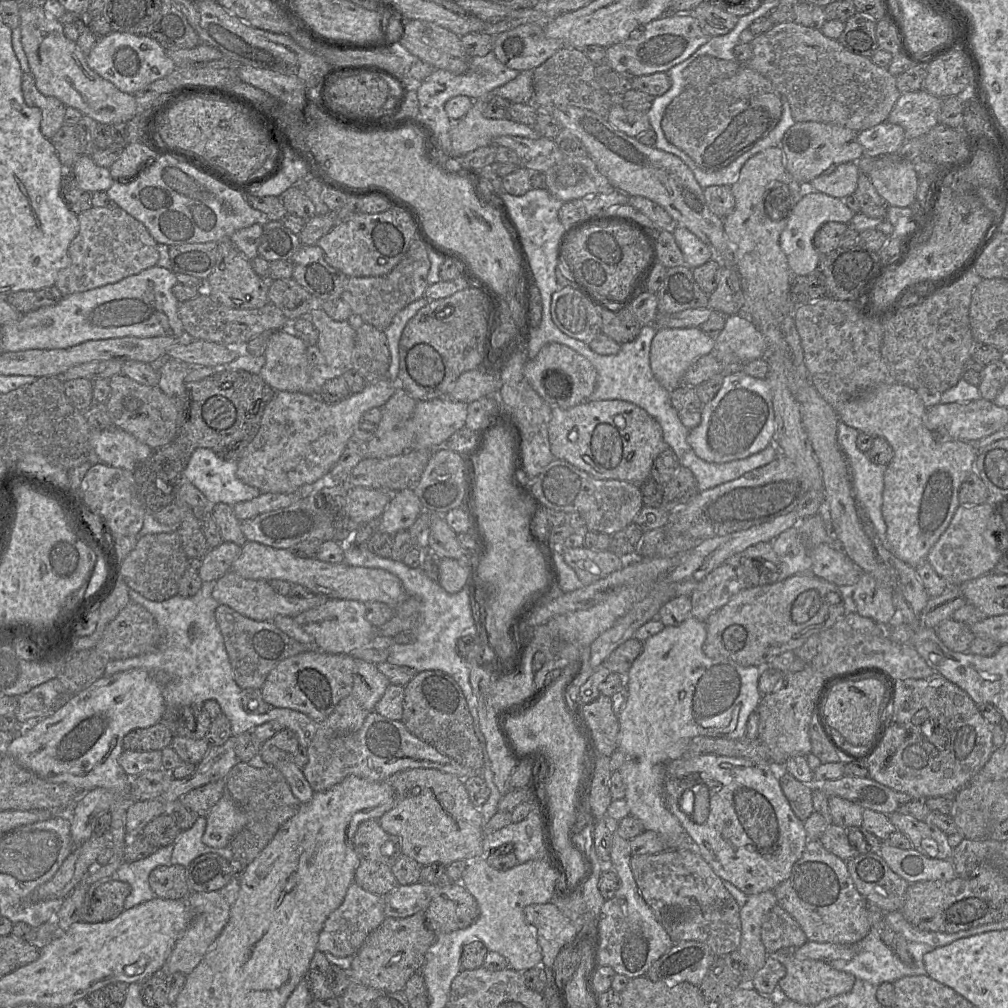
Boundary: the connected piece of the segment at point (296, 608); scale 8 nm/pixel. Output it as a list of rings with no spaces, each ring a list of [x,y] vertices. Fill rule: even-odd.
[[[232,570],[216,580],[212,596],[219,604],[227,605],[250,619],[267,622],[272,622],[279,615],[294,619],[297,615],[320,606],[328,600],[325,595],[314,595],[309,598],[283,596],[273,590],[269,581],[243,578]]]

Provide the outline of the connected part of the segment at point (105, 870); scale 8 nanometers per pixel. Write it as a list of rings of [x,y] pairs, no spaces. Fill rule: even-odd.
[[[131,669],[116,673],[112,676],[102,676],[86,689],[73,695],[71,699],[52,715],[39,720],[35,724],[17,734],[14,739],[3,748],[21,766],[31,770],[39,777],[53,783],[66,783],[82,792],[97,787],[112,790],[119,795],[119,801],[111,808],[111,826],[109,845],[113,852],[113,860],[107,865],[95,867],[86,876],[88,885],[103,880],[113,879],[111,876],[123,862],[124,849],[129,841],[126,834],[125,822],[128,803],[130,802],[131,778],[124,772],[119,763],[119,757],[124,751],[123,739],[127,733],[138,728],[148,728],[161,721],[165,711],[161,686],[154,674],[145,669]]]

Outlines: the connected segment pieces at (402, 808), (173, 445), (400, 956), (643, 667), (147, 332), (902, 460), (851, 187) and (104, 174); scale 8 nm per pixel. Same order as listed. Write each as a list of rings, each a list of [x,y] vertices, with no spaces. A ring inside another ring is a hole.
[[[423,768],[404,770],[389,778],[395,803],[378,822],[385,832],[399,837],[402,854],[422,866],[433,863],[447,866],[455,861],[482,858],[482,816],[470,802],[463,780]]]
[[[222,371],[205,379],[184,383],[184,392],[180,398],[178,412],[178,429],[174,439],[167,445],[153,449],[151,455],[138,464],[133,472],[135,491],[146,513],[157,513],[178,498],[183,472],[191,454],[197,448],[208,448],[218,457],[227,461],[237,461],[247,445],[257,434],[266,405],[272,400],[276,391],[265,383],[260,375],[247,371]]]
[[[424,912],[405,918],[387,917],[351,957],[348,971],[350,979],[374,989],[402,992],[409,978],[415,972],[420,972],[427,951],[436,937],[437,933],[427,925]]]
[[[689,616],[685,621],[677,626],[665,626],[662,631],[649,637],[643,641],[642,652],[634,660],[628,673],[625,676],[627,683],[627,699],[625,705],[618,715],[619,733],[618,733],[618,750],[625,755],[625,761],[619,768],[624,783],[625,797],[624,800],[629,808],[629,815],[639,819],[645,828],[645,831],[653,831],[657,833],[666,843],[667,850],[683,850],[692,848],[693,845],[688,838],[685,830],[681,826],[678,819],[667,809],[664,802],[664,782],[665,782],[665,766],[669,761],[682,757],[688,750],[690,741],[697,736],[707,736],[714,738],[730,738],[742,739],[745,738],[746,724],[750,713],[755,712],[762,697],[758,690],[758,679],[761,673],[760,667],[757,666],[741,666],[726,658],[710,658],[703,652],[703,644],[707,635],[705,621],[698,620]]]
[[[159,266],[84,292],[63,298],[53,306],[22,314],[15,322],[1,325],[1,351],[64,349],[88,340],[125,336],[181,337],[186,331],[178,316],[180,302],[172,292],[176,273]]]
[[[901,384],[873,387],[847,401],[838,408],[839,420],[859,433],[884,438],[893,449],[893,458],[884,471],[882,516],[887,526],[890,552],[906,564],[917,567],[926,561],[929,550],[938,541],[960,505],[958,492],[967,476],[974,471],[977,450],[975,443],[955,440],[941,432],[931,432],[925,425],[927,408],[917,391]]]
[[[858,162],[839,164],[829,174],[821,174],[813,179],[808,189],[813,189],[835,198],[844,198],[853,195],[860,175]]]
[[[87,154],[80,155],[73,166],[66,170],[74,175],[81,189],[90,193],[106,192],[114,182],[109,169],[95,164]]]

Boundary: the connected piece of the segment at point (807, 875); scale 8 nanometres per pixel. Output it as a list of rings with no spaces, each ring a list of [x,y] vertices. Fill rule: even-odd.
[[[808,840],[790,876],[773,893],[777,904],[792,916],[808,941],[853,945],[870,931],[868,902],[857,891],[846,861],[826,850],[818,840]]]

